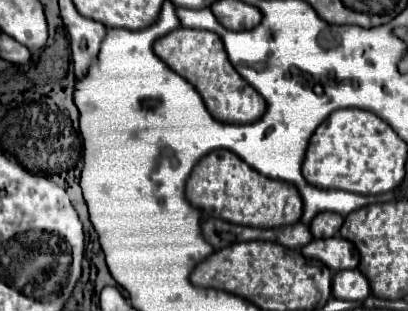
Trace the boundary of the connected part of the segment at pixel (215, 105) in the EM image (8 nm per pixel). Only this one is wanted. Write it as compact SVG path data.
M178 27L154 43L154 53L174 73L194 85L214 119L222 123L254 123L266 113L266 101L232 67L224 45L216 33Z

